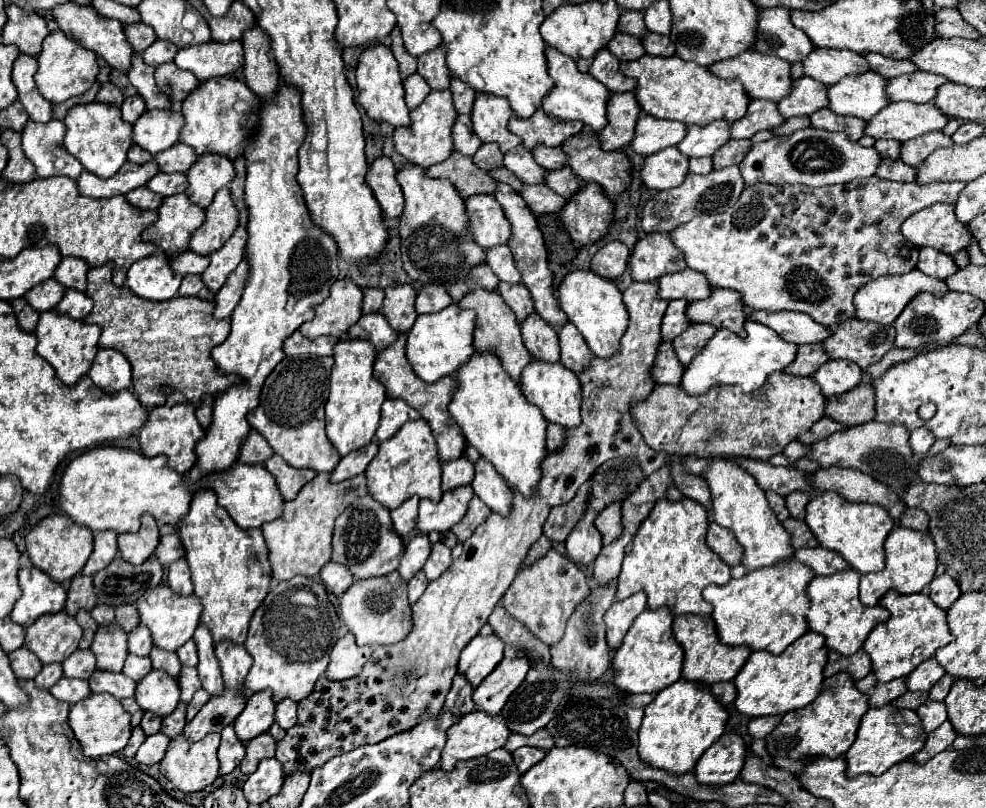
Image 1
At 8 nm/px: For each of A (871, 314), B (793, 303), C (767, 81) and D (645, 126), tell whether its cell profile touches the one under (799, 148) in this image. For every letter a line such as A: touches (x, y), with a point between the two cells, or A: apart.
A: apart
B: touches (810, 185)
C: apart
D: apart

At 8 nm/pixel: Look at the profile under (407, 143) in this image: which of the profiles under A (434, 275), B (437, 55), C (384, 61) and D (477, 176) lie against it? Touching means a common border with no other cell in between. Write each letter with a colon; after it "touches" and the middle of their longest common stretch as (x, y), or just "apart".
A: touches (417, 164)
B: touches (440, 89)
C: touches (407, 124)
D: touches (442, 161)

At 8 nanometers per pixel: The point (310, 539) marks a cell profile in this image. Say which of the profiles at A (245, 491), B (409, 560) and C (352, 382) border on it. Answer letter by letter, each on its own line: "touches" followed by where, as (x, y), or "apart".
A: touches (277, 518)
B: apart
C: touches (343, 480)

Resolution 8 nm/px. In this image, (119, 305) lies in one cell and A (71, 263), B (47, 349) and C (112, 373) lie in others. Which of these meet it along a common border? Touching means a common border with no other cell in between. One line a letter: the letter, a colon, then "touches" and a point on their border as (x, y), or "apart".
A: touches (86, 279)
B: touches (98, 326)
C: touches (126, 360)

